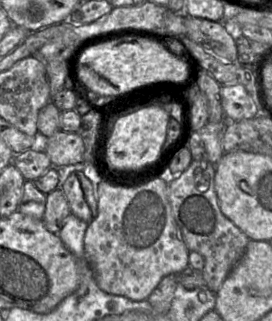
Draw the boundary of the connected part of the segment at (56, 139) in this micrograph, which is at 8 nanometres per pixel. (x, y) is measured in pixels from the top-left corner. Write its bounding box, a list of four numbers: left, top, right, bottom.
[40,131,85,167]

